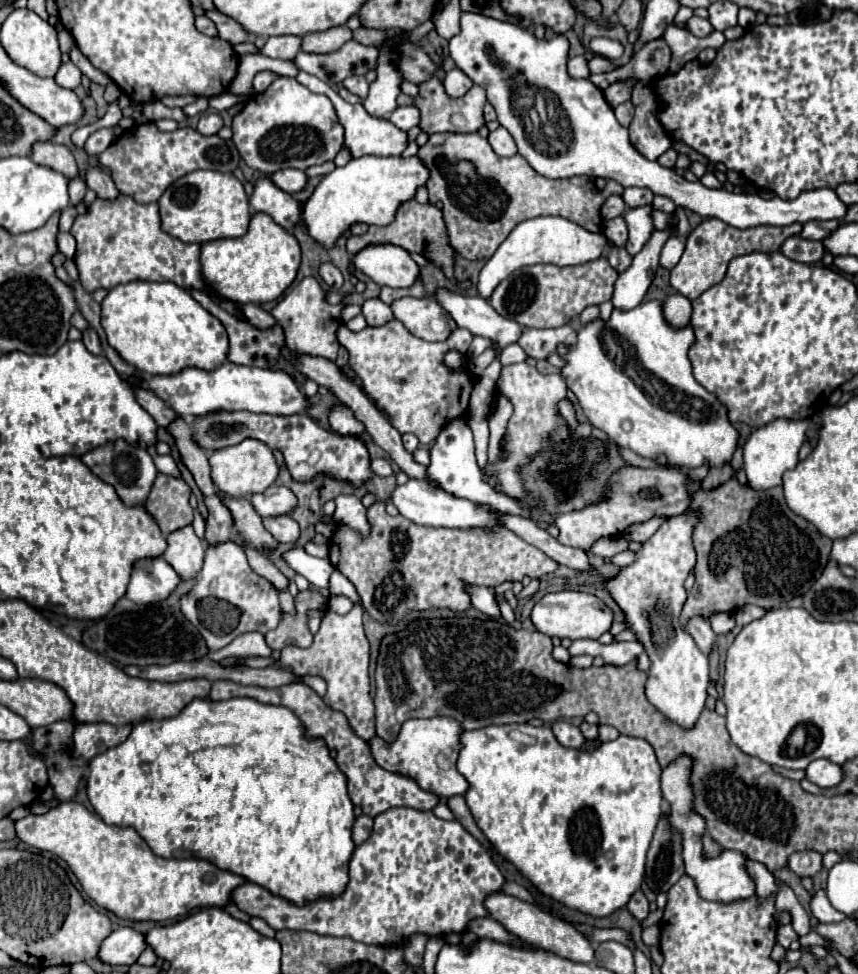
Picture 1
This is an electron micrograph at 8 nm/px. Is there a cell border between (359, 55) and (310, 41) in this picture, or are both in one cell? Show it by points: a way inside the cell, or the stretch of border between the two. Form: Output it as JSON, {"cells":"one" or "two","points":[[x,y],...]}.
{"cells":"two","points":[[301,51],[313,54],[329,54],[329,52],[336,52],[341,46],[344,46],[352,39]]}

